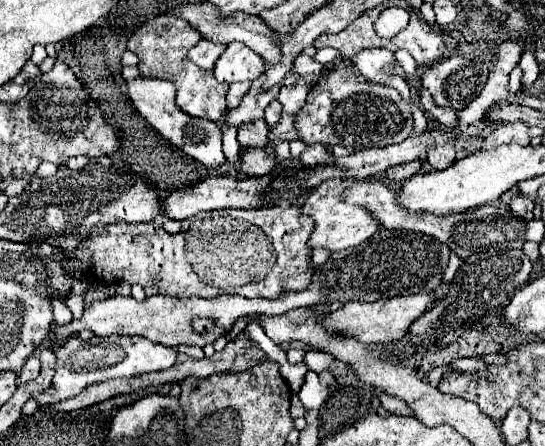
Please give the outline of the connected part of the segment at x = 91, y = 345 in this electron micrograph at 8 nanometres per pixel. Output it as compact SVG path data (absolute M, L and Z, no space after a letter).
M73 336L65 344L61 344L55 354L57 354L57 366L51 382L51 386L55 388L55 394L47 394L47 392L35 394L33 398L39 400L41 406L49 406L63 398L71 398L79 394L85 386L95 382L105 382L117 376L137 376L145 372L167 370L177 360L175 348L155 344L141 336L93 336L87 342L83 342L79 336Z

